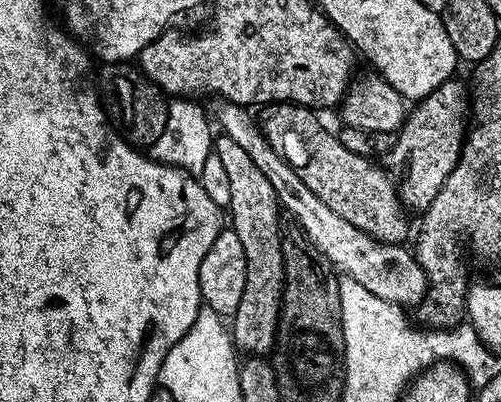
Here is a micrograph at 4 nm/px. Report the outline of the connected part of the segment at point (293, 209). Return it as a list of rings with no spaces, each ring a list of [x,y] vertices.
[[[226,100],[218,104],[220,106],[216,108],[215,114],[213,110],[217,126],[219,121],[218,129],[231,137],[253,159],[253,164],[261,168],[269,184],[273,184],[273,192],[279,198],[280,207],[295,219],[315,253],[324,254],[340,275],[352,277],[374,295],[395,305],[415,308],[428,297],[427,274],[406,245],[378,242],[376,238],[370,238],[359,228],[353,228],[349,220],[345,220],[337,212],[333,212],[329,204],[324,204],[317,196],[313,196],[313,188],[309,188],[305,180],[297,176],[294,168],[271,147],[269,140],[263,135],[256,115],[248,107],[238,106],[236,102]]]

